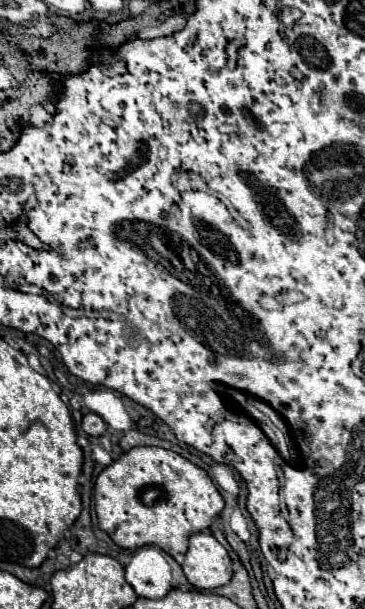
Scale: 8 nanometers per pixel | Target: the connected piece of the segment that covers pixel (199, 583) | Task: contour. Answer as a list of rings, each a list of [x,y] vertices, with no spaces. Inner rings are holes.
[[[199,532],[189,538],[183,572],[187,580],[199,590],[225,586],[233,576],[227,550],[209,532]]]

